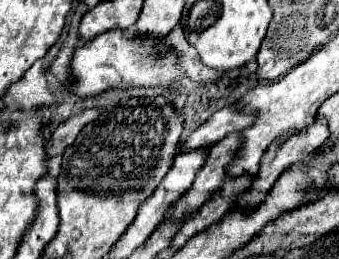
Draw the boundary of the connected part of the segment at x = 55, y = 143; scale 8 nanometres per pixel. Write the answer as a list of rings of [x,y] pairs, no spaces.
[[[86,109],[86,111],[80,111],[80,113],[74,115],[74,117],[70,117],[68,121],[60,123],[60,125],[54,129],[50,141],[46,143],[48,159],[52,159],[52,157],[56,157],[56,155],[62,155],[64,149],[66,149],[66,147],[76,139],[76,135],[82,131],[82,127],[88,125],[90,121],[94,121],[100,113],[102,113],[100,109]]]

